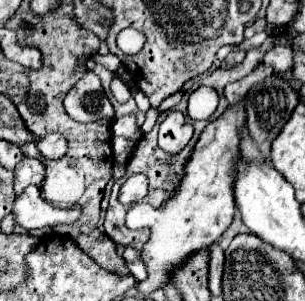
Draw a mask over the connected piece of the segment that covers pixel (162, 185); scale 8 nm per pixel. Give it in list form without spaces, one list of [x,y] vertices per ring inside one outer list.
[[[220,95],[220,103],[215,113],[208,120],[192,121],[191,124],[194,128],[193,136],[189,143],[185,145],[185,149],[181,149],[177,155],[169,155],[169,153],[165,153],[165,151],[163,151],[163,149],[158,145],[159,125],[164,121],[165,117],[167,117],[169,110],[162,112],[159,115],[151,133],[143,135],[143,137],[139,139],[139,143],[135,145],[135,149],[133,149],[133,153],[131,153],[131,157],[129,157],[129,161],[127,161],[127,171],[125,171],[125,175],[127,175],[127,177],[131,177],[133,173],[145,173],[145,175],[147,175],[147,179],[149,179],[149,193],[147,193],[147,197],[143,199],[145,203],[151,203],[153,207],[161,207],[161,205],[167,201],[167,197],[171,197],[173,189],[177,187],[177,183],[181,183],[181,177],[185,175],[185,163],[187,163],[187,159],[189,159],[189,155],[191,155],[191,151],[193,151],[193,147],[195,147],[195,143],[197,143],[197,139],[199,139],[199,135],[201,135],[203,127],[205,127],[207,123],[217,119],[217,117],[225,111],[228,105],[229,103],[226,97],[224,95]]]

